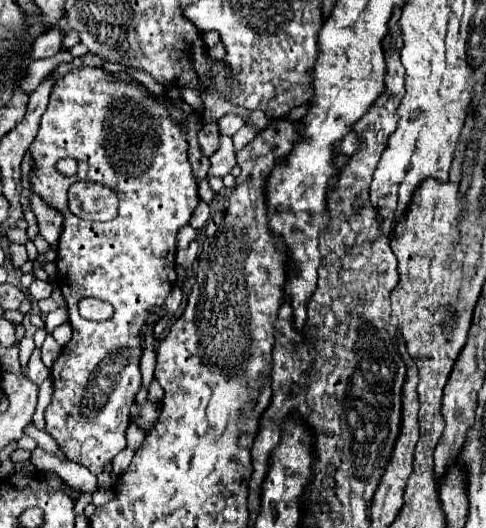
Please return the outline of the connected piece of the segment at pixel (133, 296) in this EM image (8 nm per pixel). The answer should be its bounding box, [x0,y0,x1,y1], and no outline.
[30,67,198,475]

